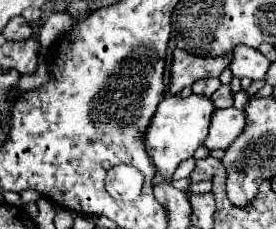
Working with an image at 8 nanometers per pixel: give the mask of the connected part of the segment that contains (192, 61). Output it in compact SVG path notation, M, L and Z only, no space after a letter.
M173 52L173 66L167 84L165 96L179 94L185 86L191 86L197 80L219 76L231 62L231 56L217 56L203 60L201 56L187 56L187 52Z

